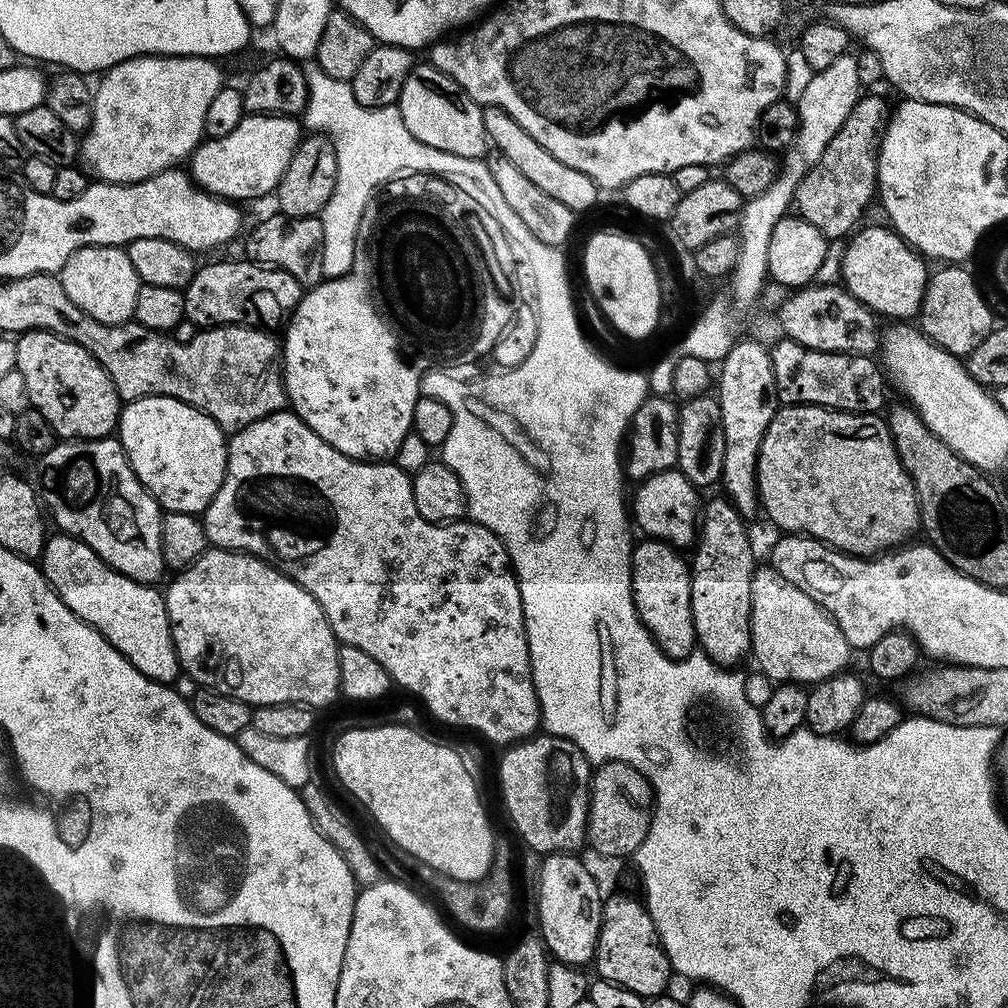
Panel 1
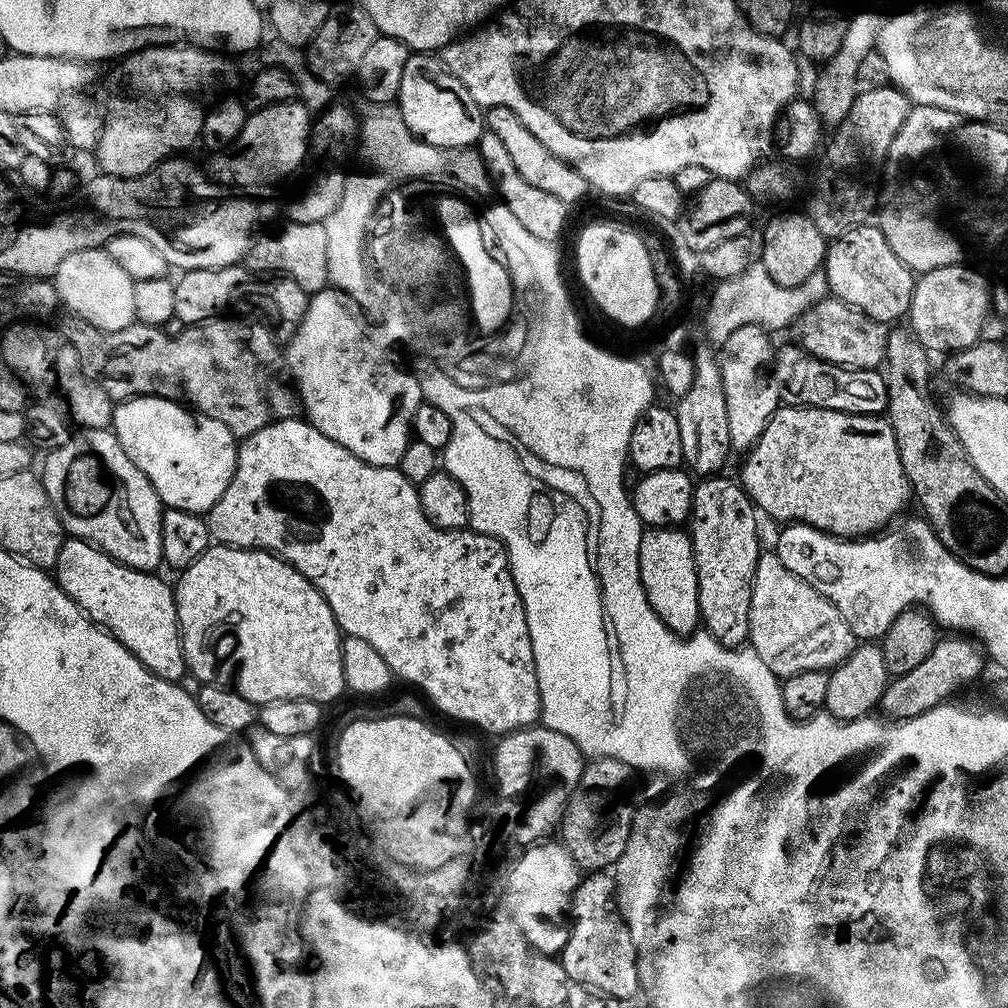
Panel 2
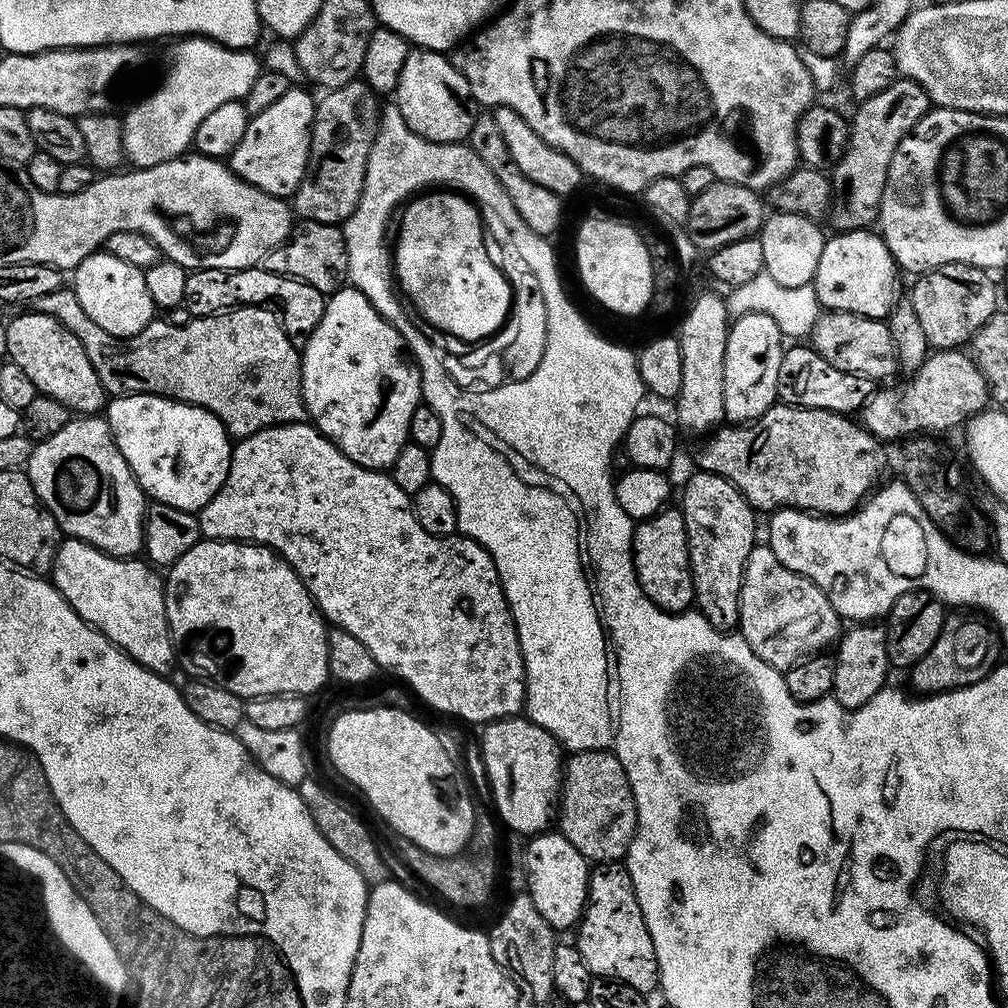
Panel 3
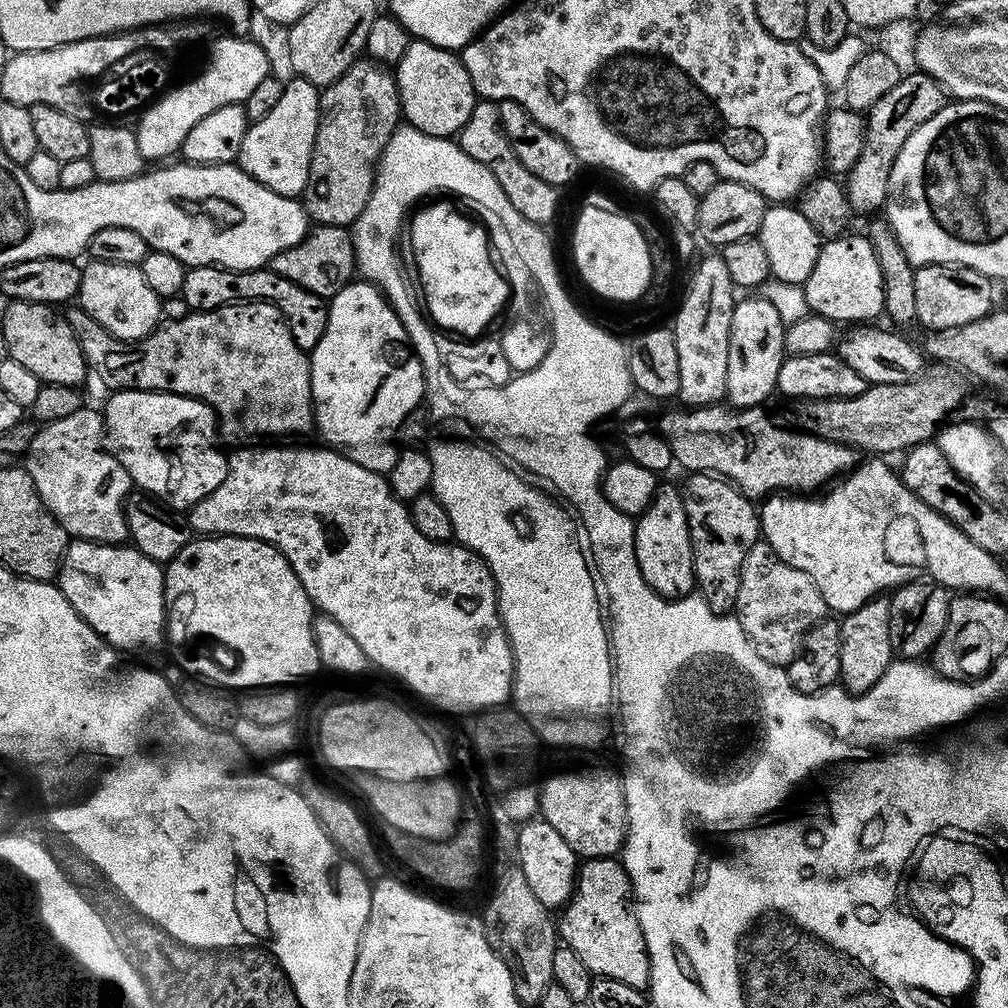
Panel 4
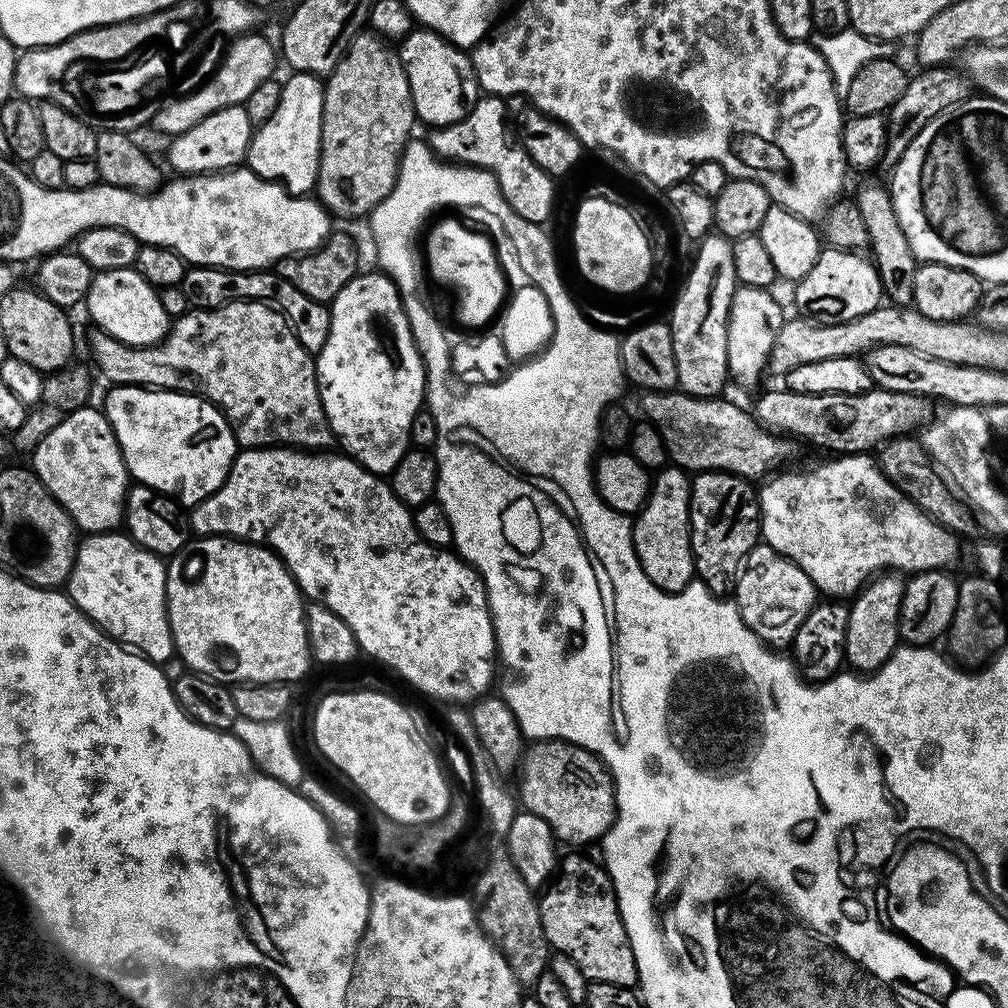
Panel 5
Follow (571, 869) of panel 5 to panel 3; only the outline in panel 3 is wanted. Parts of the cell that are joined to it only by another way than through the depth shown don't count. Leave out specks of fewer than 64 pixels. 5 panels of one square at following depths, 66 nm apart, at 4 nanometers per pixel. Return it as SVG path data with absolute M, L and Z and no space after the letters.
M600 862L591 869L588 877L588 904L584 915L575 929L574 943L582 954L582 962L592 971L593 977L605 976L608 980L617 980L617 985L633 988L645 994L657 991L660 983L658 958L654 954L654 942L650 930L646 930L646 918L642 918L642 906L638 906L636 891L627 867L620 862Z

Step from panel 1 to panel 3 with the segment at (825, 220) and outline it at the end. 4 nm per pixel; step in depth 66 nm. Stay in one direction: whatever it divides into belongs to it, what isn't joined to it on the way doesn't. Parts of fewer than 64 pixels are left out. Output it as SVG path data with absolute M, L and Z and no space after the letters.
M898 78L882 94L866 98L855 105L856 113L850 116L848 147L842 158L830 169L832 199L830 219L836 232L855 228L871 229L880 215L882 194L886 190L886 178L890 174L890 162L894 150L914 130L914 126L930 110L926 90L918 82Z

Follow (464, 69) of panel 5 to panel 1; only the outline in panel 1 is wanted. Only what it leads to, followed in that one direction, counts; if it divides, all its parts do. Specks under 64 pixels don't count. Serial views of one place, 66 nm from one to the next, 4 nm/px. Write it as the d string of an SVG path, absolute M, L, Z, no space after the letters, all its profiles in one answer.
M417 63L412 67L406 78L406 86L402 86L398 105L402 121L410 134L418 138L418 142L470 159L481 159L489 151L490 141L482 122L484 108L470 98L470 94L466 94L466 90L462 90L454 78L442 74L442 70L432 63Z

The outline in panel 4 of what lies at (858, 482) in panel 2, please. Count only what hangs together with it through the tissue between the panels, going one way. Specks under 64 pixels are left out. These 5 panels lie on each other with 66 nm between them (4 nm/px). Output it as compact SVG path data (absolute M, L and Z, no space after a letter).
M709 406L707 408L688 408L687 410L680 410L684 412L668 412L664 417L659 417L658 427L663 432L664 437L670 442L670 450L672 451L673 461L677 465L688 468L689 473L693 472L711 472L719 474L726 480L732 481L740 491L745 492L749 498L767 498L773 494L812 494L815 488L823 486L827 480L832 480L835 476L843 477L845 474L851 473L857 467L858 457L857 449L849 448L847 444L839 444L837 440L828 440L824 436L819 435L811 430L800 428L787 428L784 424L779 424L776 420L771 420L768 416L763 416L763 411L760 408L741 408L739 410L731 406Z

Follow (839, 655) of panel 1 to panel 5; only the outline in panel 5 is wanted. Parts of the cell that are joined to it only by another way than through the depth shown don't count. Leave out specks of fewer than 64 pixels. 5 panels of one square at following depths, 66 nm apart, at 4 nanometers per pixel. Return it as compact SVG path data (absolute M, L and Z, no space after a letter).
M757 542L742 561L740 575L734 585L734 603L742 622L759 640L776 650L789 647L798 634L798 626L806 622L810 610L818 603L814 582L801 568L769 544Z

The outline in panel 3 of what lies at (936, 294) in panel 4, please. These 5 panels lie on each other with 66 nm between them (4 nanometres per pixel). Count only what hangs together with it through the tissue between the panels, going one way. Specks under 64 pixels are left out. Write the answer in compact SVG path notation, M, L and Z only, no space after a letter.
M948 263L915 279L908 302L914 306L929 347L936 350L961 347L993 316L999 304L996 286L989 276L985 269L972 264Z

